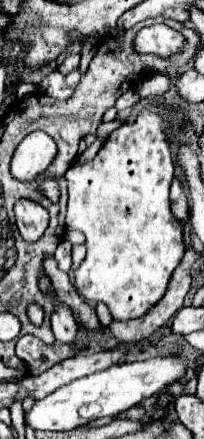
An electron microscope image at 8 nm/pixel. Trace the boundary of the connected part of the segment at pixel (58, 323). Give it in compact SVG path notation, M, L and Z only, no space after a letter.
M59 303L59 307L51 315L51 327L53 327L53 335L57 341L75 343L79 327L77 327L77 321L75 321L71 309L67 309L67 305Z

